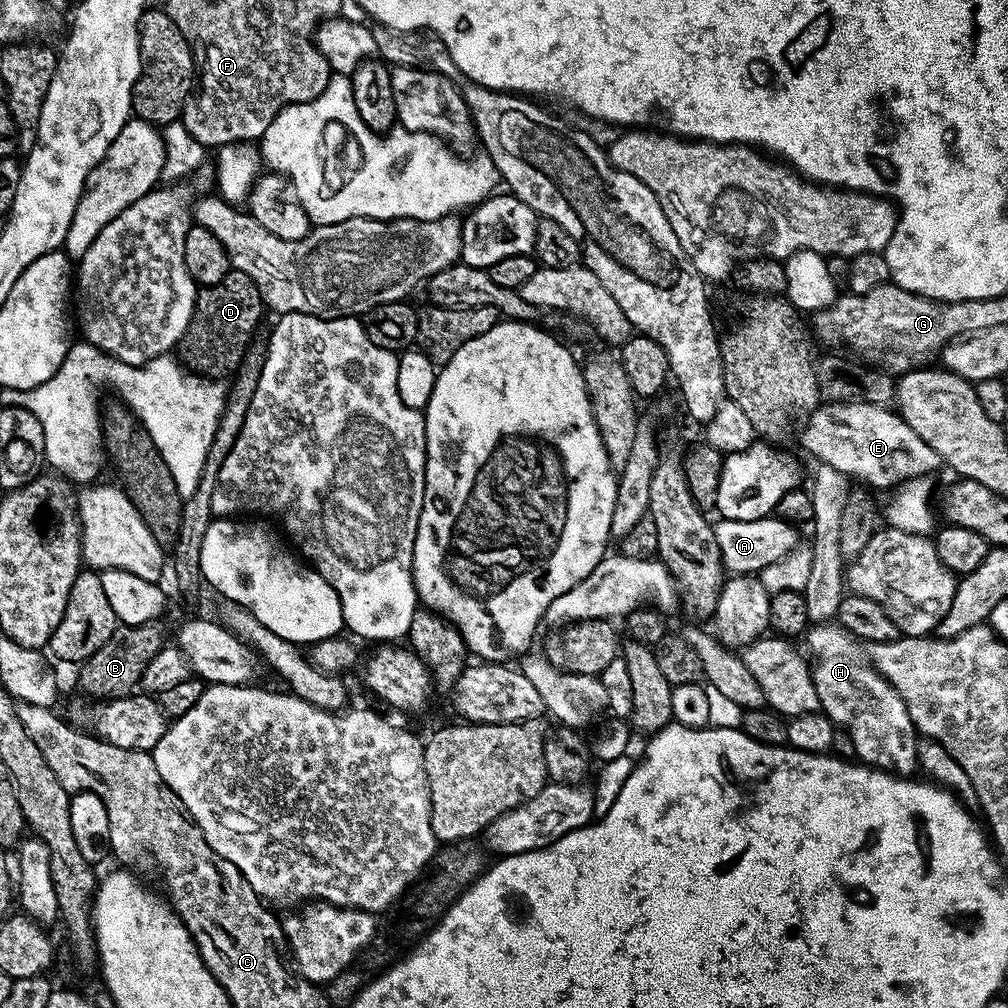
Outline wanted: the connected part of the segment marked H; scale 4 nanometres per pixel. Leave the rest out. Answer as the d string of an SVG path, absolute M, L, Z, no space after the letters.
M816 622L807 629L807 636L806 652L810 657L812 685L816 688L820 702L819 711L823 712L835 727L848 730L854 741L856 760L859 763L911 777L918 768L918 733L906 710L906 702L902 702L898 690L894 690L894 686L890 686L886 678L882 678L879 670L872 667L865 649L864 652L860 649L863 648L861 641L851 636L842 625L835 622Z

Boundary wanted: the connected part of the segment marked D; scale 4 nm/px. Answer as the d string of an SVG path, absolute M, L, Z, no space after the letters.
M232 270L220 284L210 284L201 287L196 294L196 305L193 306L193 314L189 320L183 340L178 345L178 356L183 367L187 371L207 378L231 377L244 363L244 355L248 352L248 345L254 339L252 333L260 322L260 314L266 310L266 306L258 286L246 274Z

